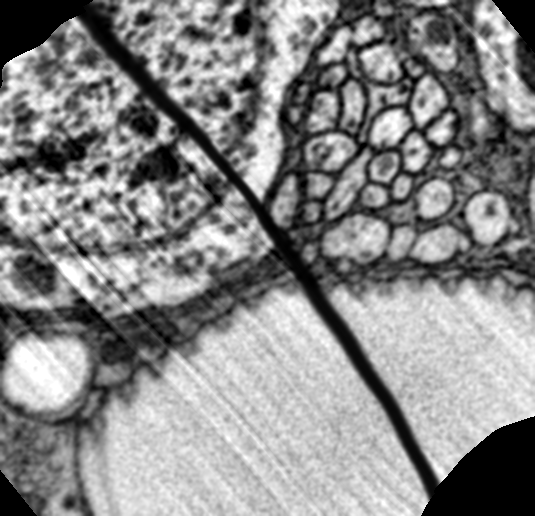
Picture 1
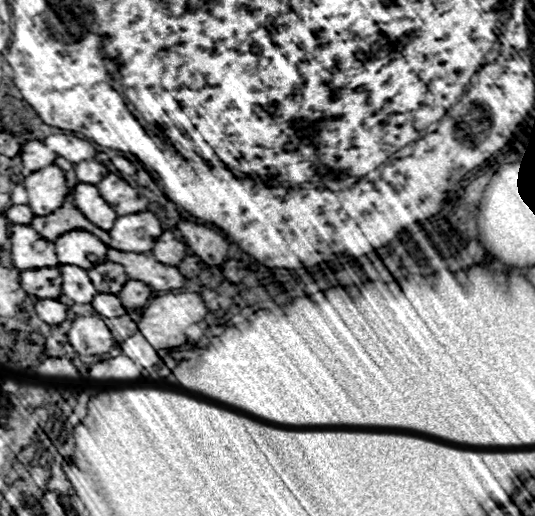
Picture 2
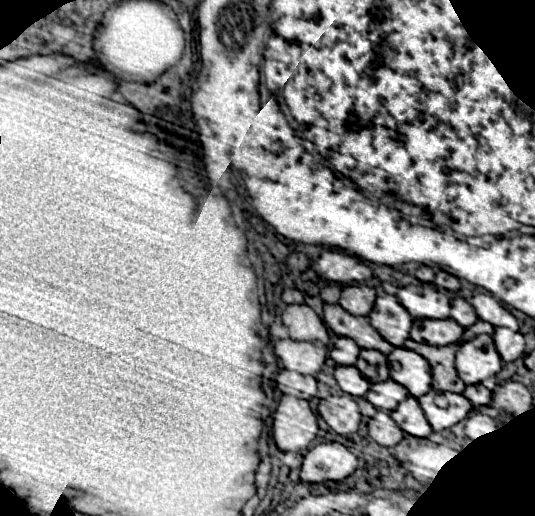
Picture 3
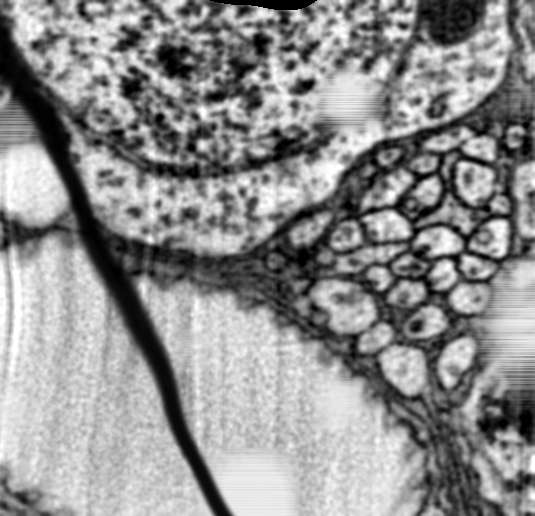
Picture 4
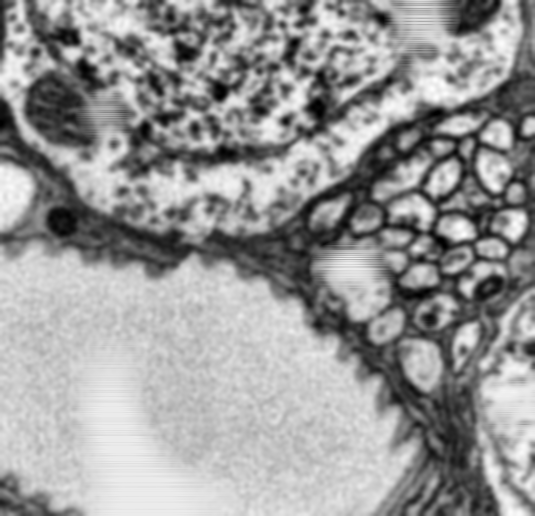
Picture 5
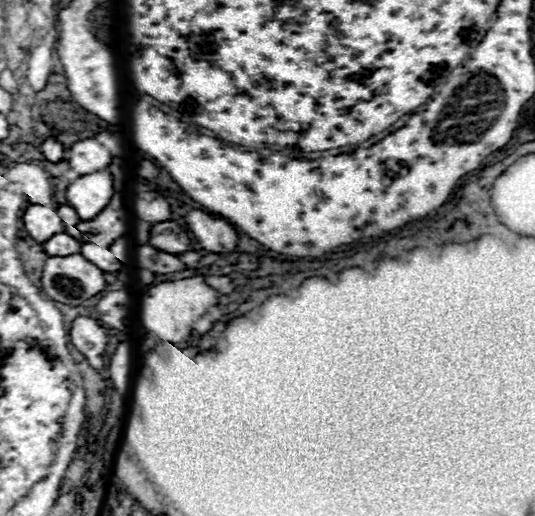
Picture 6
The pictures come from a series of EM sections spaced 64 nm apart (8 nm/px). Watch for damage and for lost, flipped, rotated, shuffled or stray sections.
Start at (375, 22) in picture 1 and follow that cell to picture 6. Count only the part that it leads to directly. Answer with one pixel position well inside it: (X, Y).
(86, 157)

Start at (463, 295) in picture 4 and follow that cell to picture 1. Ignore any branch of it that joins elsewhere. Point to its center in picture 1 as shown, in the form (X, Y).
(451, 157)

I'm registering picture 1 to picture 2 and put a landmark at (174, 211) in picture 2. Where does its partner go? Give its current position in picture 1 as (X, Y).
(288, 159)

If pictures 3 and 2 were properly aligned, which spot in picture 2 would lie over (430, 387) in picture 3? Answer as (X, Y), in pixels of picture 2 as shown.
(57, 244)

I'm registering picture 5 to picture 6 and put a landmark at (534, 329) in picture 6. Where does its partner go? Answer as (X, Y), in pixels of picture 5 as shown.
(0, 326)

